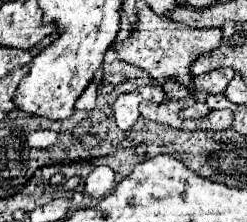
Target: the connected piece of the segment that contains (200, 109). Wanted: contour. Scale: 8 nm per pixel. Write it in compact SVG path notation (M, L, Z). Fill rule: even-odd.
M198 97L192 107L182 109L182 117L184 117L184 119L202 119L202 117L206 117L208 113L210 113L210 107L206 105L206 99L204 99L204 97Z

